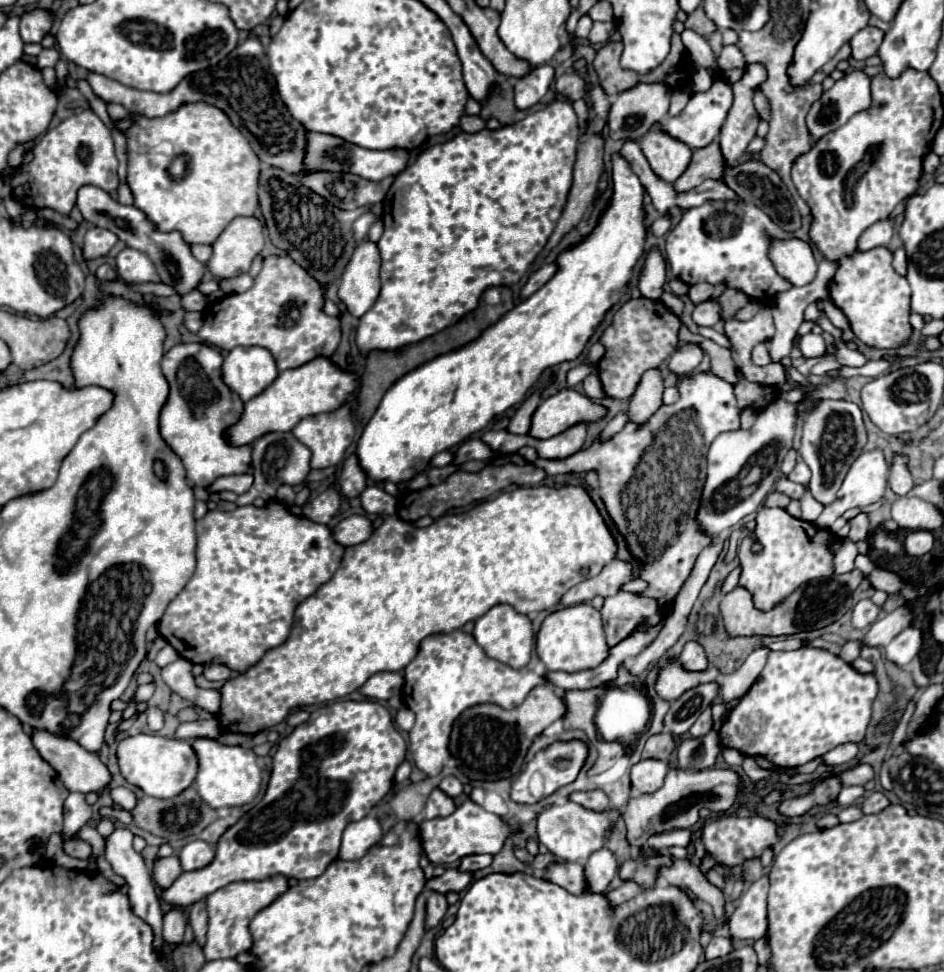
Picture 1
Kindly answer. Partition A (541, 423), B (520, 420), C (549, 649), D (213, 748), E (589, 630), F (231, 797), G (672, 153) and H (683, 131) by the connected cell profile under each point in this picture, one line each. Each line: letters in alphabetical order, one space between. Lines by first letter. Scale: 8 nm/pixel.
A
B
C E
D F
G
H

